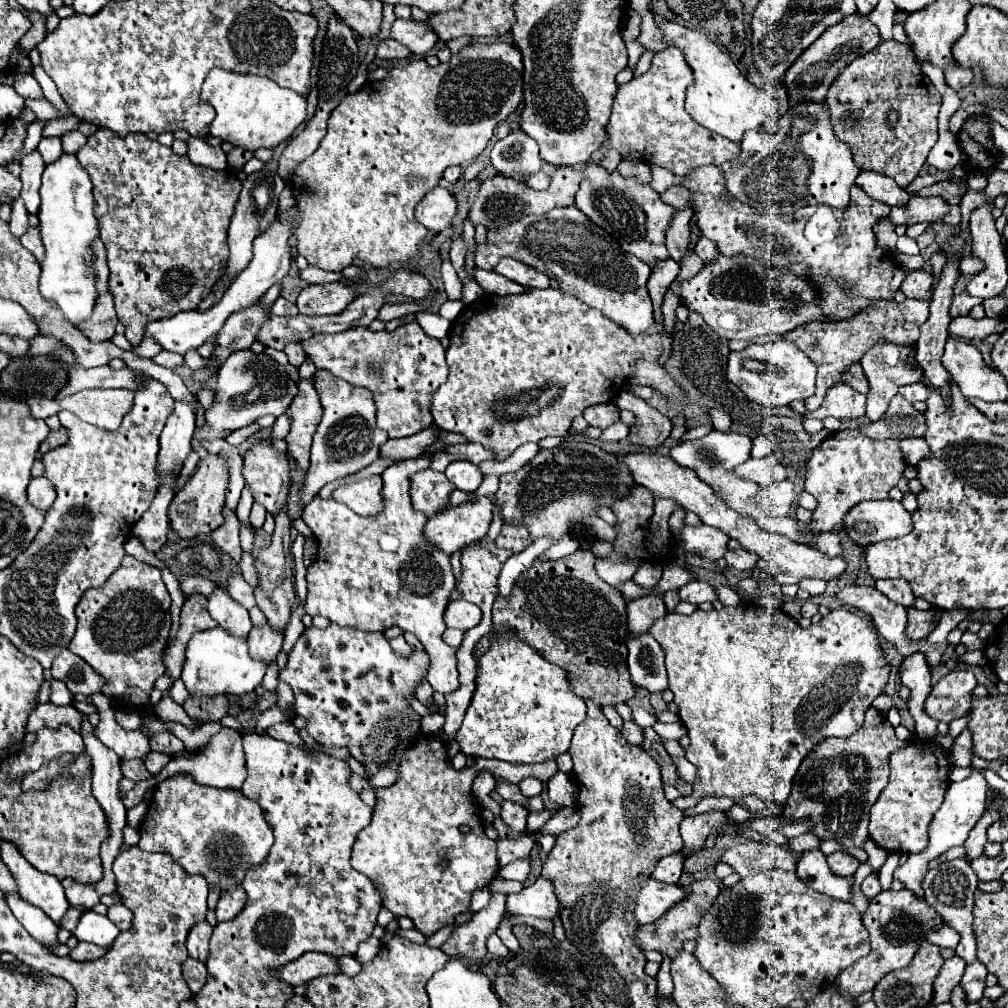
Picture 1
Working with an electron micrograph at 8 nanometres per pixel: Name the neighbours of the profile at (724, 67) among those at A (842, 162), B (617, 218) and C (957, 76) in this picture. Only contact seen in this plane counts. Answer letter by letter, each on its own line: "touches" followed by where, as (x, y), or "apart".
A: touches (761, 131)
B: apart
C: apart

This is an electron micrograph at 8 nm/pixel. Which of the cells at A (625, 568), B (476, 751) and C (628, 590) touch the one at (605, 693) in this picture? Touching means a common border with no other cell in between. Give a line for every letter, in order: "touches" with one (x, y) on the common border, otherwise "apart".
A: touches (602, 578)
B: touches (544, 659)
C: touches (621, 594)

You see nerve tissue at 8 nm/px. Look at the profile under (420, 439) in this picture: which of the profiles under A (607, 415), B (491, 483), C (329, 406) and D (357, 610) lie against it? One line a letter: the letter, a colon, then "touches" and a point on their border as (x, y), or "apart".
A: apart
B: apart
C: touches (379, 448)
D: touches (409, 459)

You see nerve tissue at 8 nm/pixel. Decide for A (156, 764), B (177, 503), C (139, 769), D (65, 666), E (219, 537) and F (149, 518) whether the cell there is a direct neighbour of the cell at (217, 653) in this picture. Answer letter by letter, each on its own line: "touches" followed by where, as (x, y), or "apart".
A: apart
B: apart
C: apart
D: apart
E: apart
F: apart

